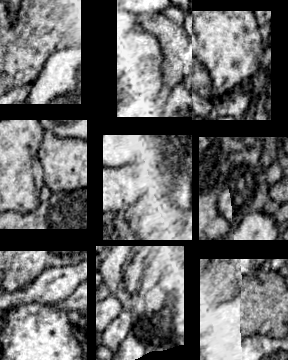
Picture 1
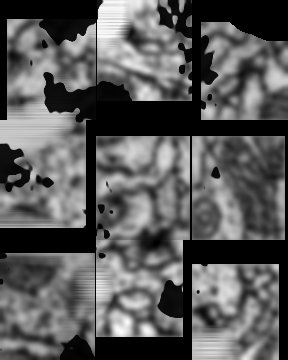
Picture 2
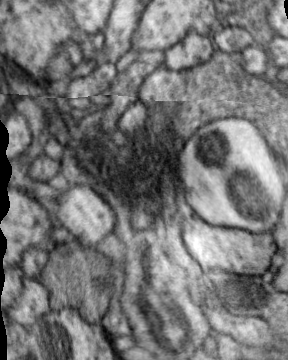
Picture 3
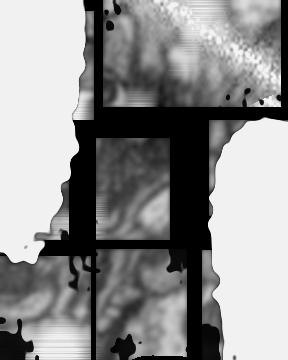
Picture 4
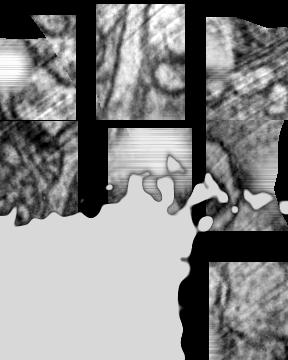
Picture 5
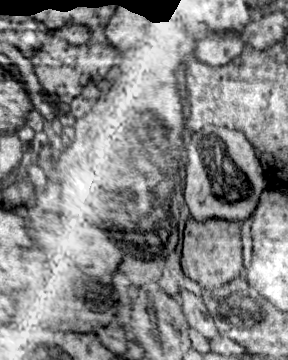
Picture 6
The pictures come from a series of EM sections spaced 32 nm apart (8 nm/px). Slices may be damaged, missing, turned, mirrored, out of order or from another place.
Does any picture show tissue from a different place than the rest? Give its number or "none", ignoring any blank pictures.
2

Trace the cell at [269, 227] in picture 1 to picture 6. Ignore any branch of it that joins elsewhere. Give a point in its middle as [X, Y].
[97, 256]

